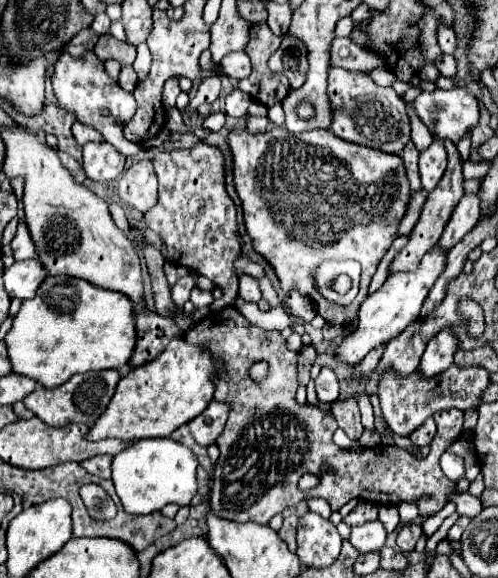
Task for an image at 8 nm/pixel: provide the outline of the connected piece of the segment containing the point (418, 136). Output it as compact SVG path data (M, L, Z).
M407 105L407 111L411 115L411 123L413 123L413 131L411 131L411 141L413 145L419 149L419 151L425 151L431 143L433 143L433 137L425 131L425 127L421 127L421 121L417 121L417 117L413 115L413 107Z

